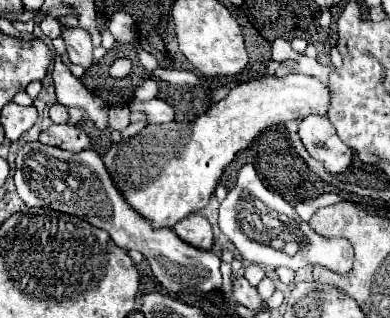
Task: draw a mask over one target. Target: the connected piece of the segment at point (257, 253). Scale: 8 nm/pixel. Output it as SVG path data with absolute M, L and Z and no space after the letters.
M252 165L240 169L236 185L220 203L218 227L252 265L290 267L294 271L306 265L324 265L338 273L346 273L352 267L350 243L346 239L324 239L316 235L310 225L298 217L290 203L264 187Z

